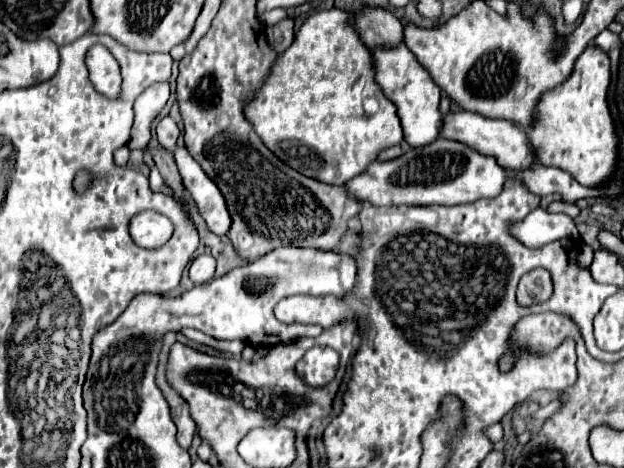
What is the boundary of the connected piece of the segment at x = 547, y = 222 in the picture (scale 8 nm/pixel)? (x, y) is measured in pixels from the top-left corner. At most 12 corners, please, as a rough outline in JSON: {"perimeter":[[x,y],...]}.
{"perimeter":[[537,207],[509,233],[529,249],[579,239],[573,219]]}

